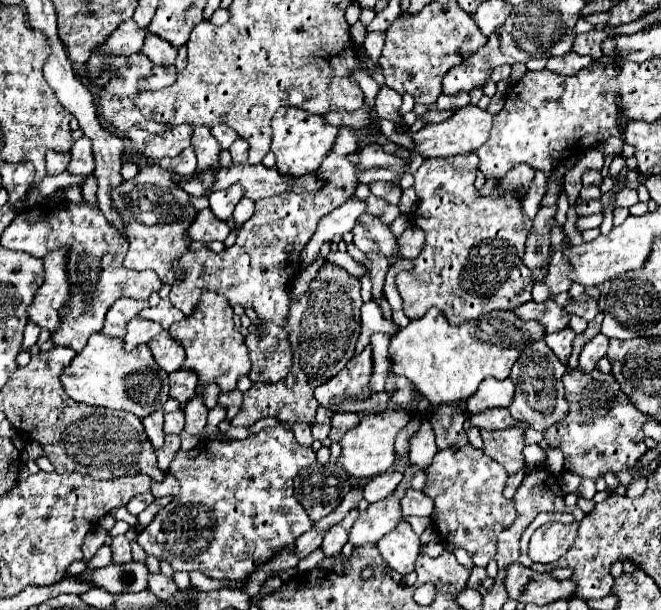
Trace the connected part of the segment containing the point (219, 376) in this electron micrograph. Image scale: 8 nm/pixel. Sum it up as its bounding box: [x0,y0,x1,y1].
[169,293,251,399]

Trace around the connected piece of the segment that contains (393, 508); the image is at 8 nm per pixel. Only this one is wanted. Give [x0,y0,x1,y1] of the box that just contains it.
[349,495,401,547]

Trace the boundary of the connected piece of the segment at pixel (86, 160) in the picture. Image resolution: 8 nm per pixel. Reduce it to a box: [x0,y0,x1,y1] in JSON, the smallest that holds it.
[67,137,95,175]

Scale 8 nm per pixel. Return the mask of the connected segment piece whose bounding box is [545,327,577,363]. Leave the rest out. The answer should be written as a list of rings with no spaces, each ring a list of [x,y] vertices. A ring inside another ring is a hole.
[[[565,327],[565,329],[561,329],[561,331],[545,337],[545,339],[547,339],[547,345],[553,349],[553,353],[555,353],[559,359],[563,359],[563,363],[565,363],[565,357],[569,357],[571,343],[573,343],[575,335],[577,335],[577,333],[575,333],[571,327]]]

